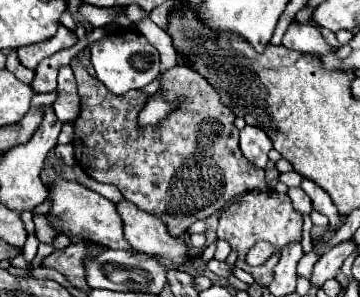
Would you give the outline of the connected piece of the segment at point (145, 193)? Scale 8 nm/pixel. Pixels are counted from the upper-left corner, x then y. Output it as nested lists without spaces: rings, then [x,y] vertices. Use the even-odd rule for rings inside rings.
[[[77,58],[71,60],[71,68],[75,72],[81,98],[81,112],[73,122],[75,138],[71,142],[77,164],[93,180],[117,186],[123,198],[133,202],[137,208],[159,216],[167,224],[171,236],[185,234],[193,222],[205,220],[207,216],[219,212],[231,198],[239,194],[249,190],[267,190],[265,172],[251,164],[239,150],[239,130],[233,124],[235,114],[221,104],[217,90],[195,70],[177,64],[161,76],[161,92],[171,100],[181,100],[181,108],[171,112],[161,126],[143,130],[137,126],[137,116],[143,100],[147,100],[145,94],[135,90],[123,96],[111,94],[97,78],[87,74],[85,66]]]

